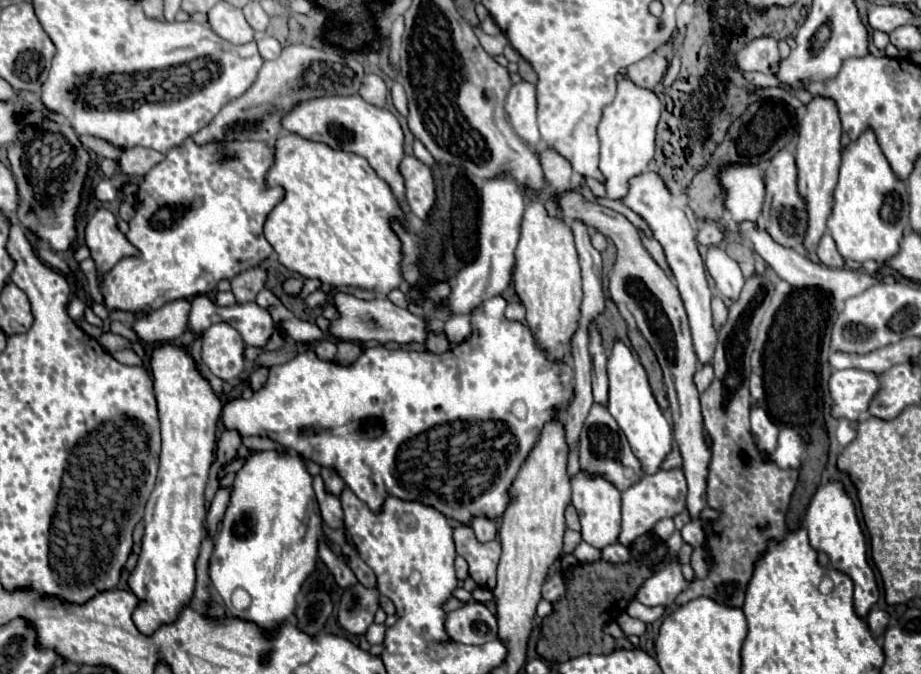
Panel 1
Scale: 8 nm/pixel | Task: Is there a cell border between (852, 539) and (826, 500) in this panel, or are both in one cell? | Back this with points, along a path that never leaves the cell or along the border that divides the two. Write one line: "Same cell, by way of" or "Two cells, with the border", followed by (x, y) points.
Same cell, by way of (846, 529), (840, 515)

